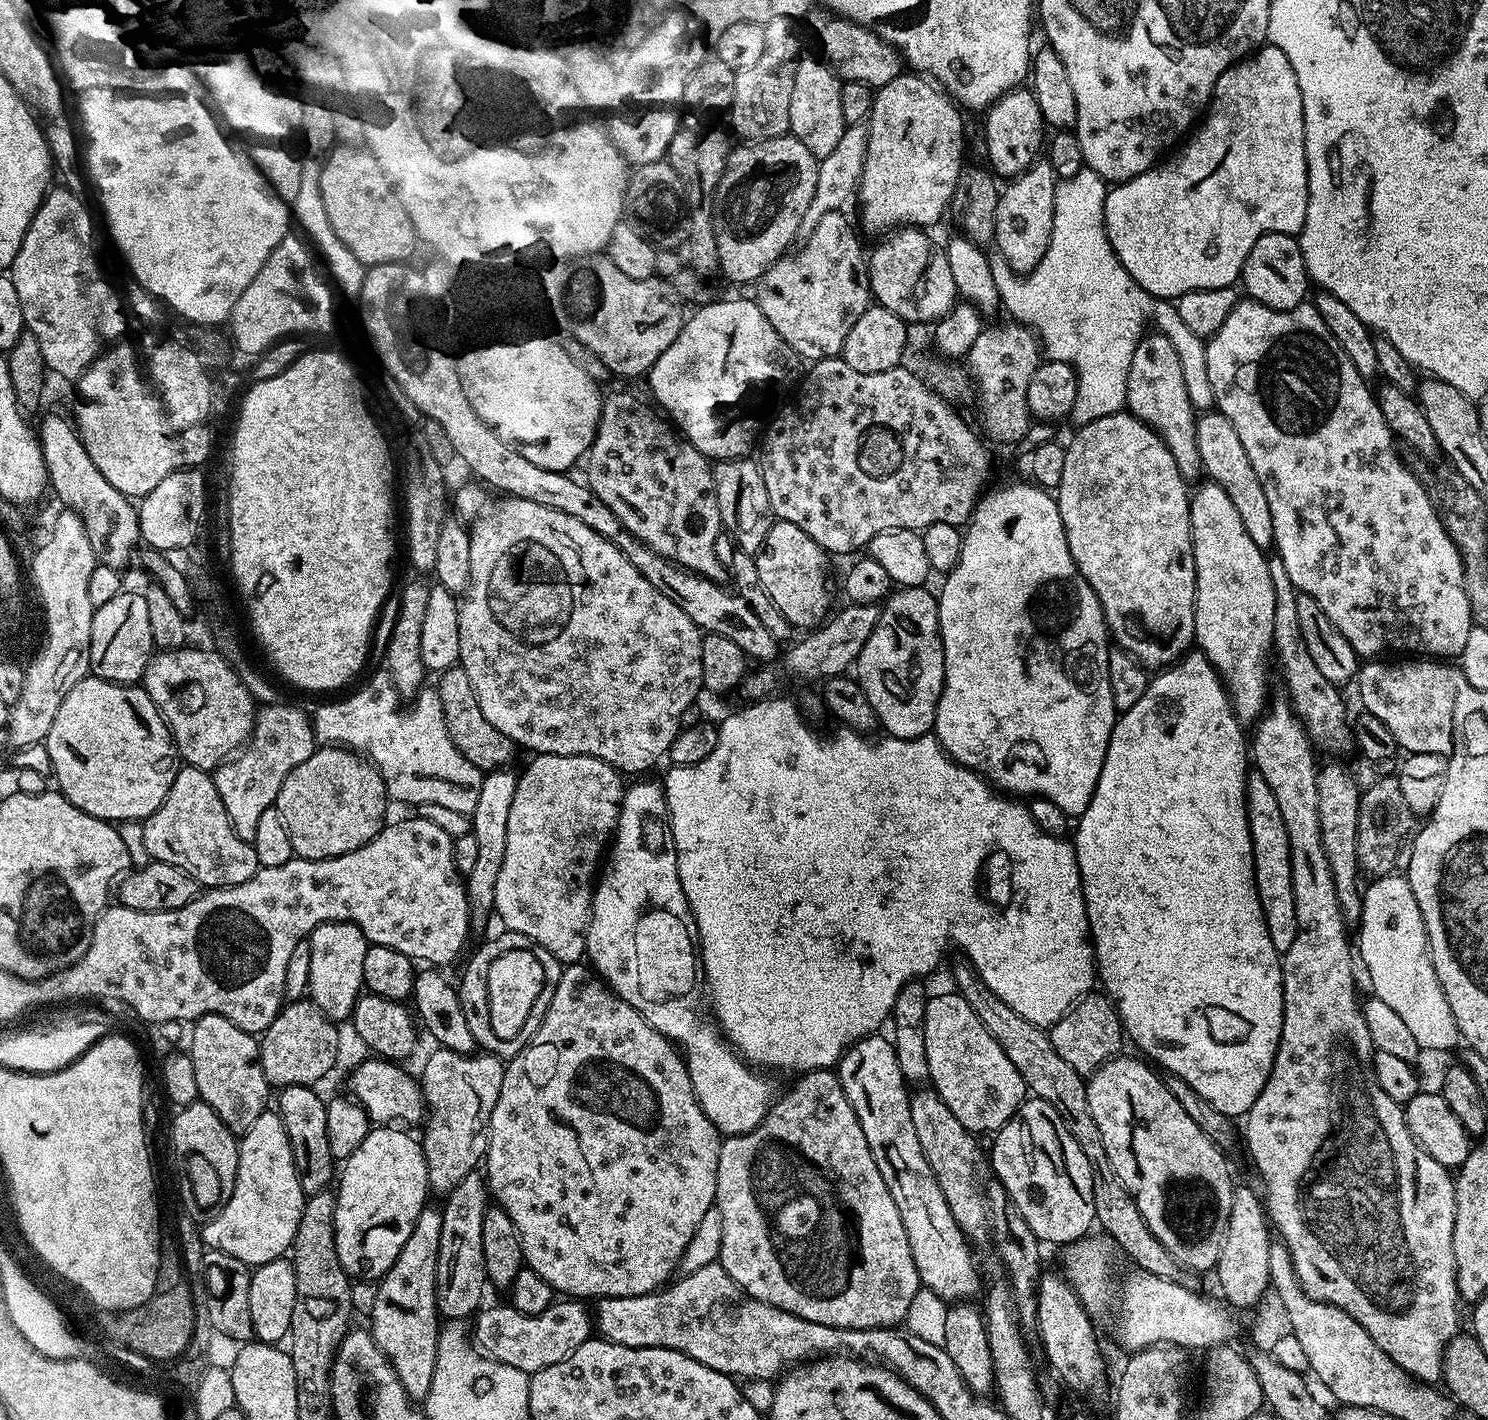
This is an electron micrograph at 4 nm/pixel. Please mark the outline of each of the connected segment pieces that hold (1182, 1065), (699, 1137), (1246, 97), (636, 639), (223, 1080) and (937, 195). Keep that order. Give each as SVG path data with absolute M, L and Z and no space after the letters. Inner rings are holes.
M1189 651L1175 664L1157 671L1149 679L1146 694L1142 694L1142 698L1138 698L1138 702L1130 706L1130 710L1119 713L1110 734L1096 793L1090 806L1086 806L1086 810L1078 818L1077 824L1080 825L1076 828L1076 840L1074 839L1098 980L1099 983L1104 983L1103 991L1116 1005L1116 1012L1127 1037L1140 1046L1149 1061L1165 1073L1188 1082L1214 1110L1229 1118L1243 1117L1250 1106L1254 1106L1258 1094L1262 1094L1262 1086L1266 1086L1272 1073L1284 1017L1280 969L1282 956L1274 950L1274 942L1270 942L1270 930L1266 926L1260 895L1256 889L1254 850L1248 821L1250 740L1247 735L1244 737L1243 727L1245 725L1232 708L1228 689L1219 677L1216 665L1202 651Z
M584 962L567 965L561 971L554 998L550 998L550 1006L540 1029L518 1055L507 1061L502 1090L498 1094L498 1102L494 1102L494 1114L488 1123L487 1133L486 1187L491 1199L504 1208L506 1214L510 1214L510 1222L514 1222L520 1235L525 1265L534 1269L557 1293L565 1292L563 1295L568 1298L630 1298L645 1296L665 1287L673 1279L700 1221L716 1203L718 1154L722 1137L696 1100L685 1057L678 1051L677 1045L654 1030L654 1026L650 1026L650 1022L646 1022L634 1006L617 996Z
M1261 46L1251 56L1233 64L1218 78L1214 99L1211 101L1207 116L1203 123L1195 129L1196 137L1173 160L1165 159L1149 168L1147 172L1138 174L1133 180L1125 180L1123 184L1109 187L1104 197L1104 229L1118 262L1122 262L1122 266L1126 266L1130 278L1134 278L1134 282L1138 282L1138 286L1142 286L1142 290L1146 290L1157 300L1172 302L1182 294L1194 290L1233 287L1241 279L1246 258L1250 254L1250 250L1254 250L1254 242L1258 242L1258 238L1262 238L1262 234L1271 232L1296 234L1304 227L1306 206L1308 205L1308 163L1306 162L1306 142L1304 141L1304 111L1302 110L1302 94L1298 90L1298 78L1294 74L1294 66L1290 66L1290 58L1286 58L1286 54L1282 54L1282 50L1271 46Z
M508 496L501 500L504 501L497 508L489 507L471 525L470 582L468 583L468 591L463 593L462 603L460 604L460 617L458 618L459 667L463 668L466 678L470 678L470 686L474 686L474 694L478 698L478 706L482 710L482 714L486 714L486 722L490 722L490 726L494 726L494 730L506 734L506 738L510 738L513 745L520 747L521 744L522 747L529 748L529 753L532 754L549 752L555 756L593 756L599 760L606 761L606 763L611 764L613 768L624 774L629 774L628 772L644 772L647 768L654 767L660 759L663 761L667 757L669 746L674 742L677 734L680 733L679 719L682 715L682 710L686 710L691 704L697 703L698 697L696 695L702 692L704 688L701 628L687 616L686 611L682 610L682 606L678 606L673 600L666 598L666 594L662 594L654 586L650 586L650 582L646 582L646 578L642 578L642 574L628 561L626 554L622 554L622 550L618 550L618 546L614 546L614 542L610 542L602 534L590 530L590 526L586 526L586 522L578 522L578 518L574 518L562 510L554 510L550 506L542 506L538 502L530 502L526 498Z
M206 1014L191 1025L194 1079L198 1082L198 1097L209 1104L226 1122L232 1132L242 1134L269 1107L270 1085L260 1065L260 1046L253 1033L242 1030L218 1014Z
M902 74L894 82L875 89L872 114L866 121L868 149L858 189L860 220L870 231L883 233L897 226L928 226L924 224L934 223L944 211L949 211L956 183L966 164L963 115L956 101L935 80L923 74Z

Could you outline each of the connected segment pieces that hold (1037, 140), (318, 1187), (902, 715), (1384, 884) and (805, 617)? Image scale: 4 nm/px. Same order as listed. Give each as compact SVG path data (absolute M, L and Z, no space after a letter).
M1024 86L1013 88L987 109L985 116L988 117L984 120L984 144L988 147L991 169L997 177L1017 176L1036 163L1046 144L1046 125L1035 93Z
M290 1086L279 1089L280 1105L278 1111L282 1118L282 1126L286 1126L286 1134L290 1138L290 1146L294 1154L294 1166L298 1170L300 1185L305 1197L325 1191L328 1183L333 1183L332 1167L334 1161L330 1154L330 1142L326 1139L326 1110L325 1097L316 1093L312 1086Z
M921 586L919 588L905 588L901 587L899 590L893 591L891 595L883 601L880 608L880 617L874 626L874 630L870 634L870 638L862 646L862 650L858 653L854 660L854 676L859 681L862 690L869 699L869 704L873 708L876 715L879 727L885 728L889 737L897 740L913 740L919 736L929 735L936 727L936 711L938 710L938 702L940 695L944 689L944 647L942 646L942 638L940 637L940 609L938 607L938 600L935 595L928 593L927 587Z
M1393 874L1391 876L1382 876L1371 881L1369 888L1365 887L1362 892L1362 907L1360 910L1360 918L1358 927L1360 927L1360 948L1358 944L1358 956L1364 959L1364 964L1368 967L1368 976L1372 979L1372 988L1375 999L1386 1002L1388 1006L1393 1007L1399 1016L1402 1017L1402 1022L1406 1022L1406 1026L1414 1034L1415 1040L1421 1050L1428 1048L1432 1052L1444 1052L1447 1048L1452 1048L1457 1043L1461 1043L1462 1037L1458 1030L1458 1022L1454 1018L1454 1014L1450 1010L1450 1002L1446 998L1446 994L1442 990L1442 986L1438 982L1438 974L1434 970L1434 962L1432 961L1432 954L1428 951L1428 935L1424 929L1424 919L1420 913L1418 902L1414 898L1414 890L1410 890L1410 882L1403 875Z
M776 520L764 539L764 545L755 553L756 564L761 582L773 602L773 606L781 617L783 615L796 628L803 630L816 630L829 619L828 607L832 604L832 592L828 589L828 560L823 548L806 534L806 530L798 530L794 522Z

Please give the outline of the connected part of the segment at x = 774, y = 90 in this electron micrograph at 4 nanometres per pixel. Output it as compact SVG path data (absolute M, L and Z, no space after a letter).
M787 16L786 18L774 18L773 20L768 21L768 23L764 25L764 32L766 33L766 35L768 35L768 41L766 42L766 50L762 50L762 58L758 58L758 62L754 62L754 66L746 66L746 70L738 70L737 72L735 72L736 77L734 78L734 98L732 99L732 107L730 109L730 115L732 115L732 124L733 124L733 125L731 124L731 127L734 129L734 132L735 132L734 127L736 127L736 132L738 135L740 135L739 139L741 141L755 142L757 140L769 140L770 138L778 138L779 136L789 135L789 132L790 132L790 94L792 93L792 91L794 91L794 70L796 69L797 60L800 59L802 53L805 51L804 36L802 33L800 33L800 28L796 24L799 24L799 23L797 23L797 21L793 19L793 17L790 17L790 16Z

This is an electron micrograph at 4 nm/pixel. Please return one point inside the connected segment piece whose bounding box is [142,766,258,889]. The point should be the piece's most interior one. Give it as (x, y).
(191, 830)

